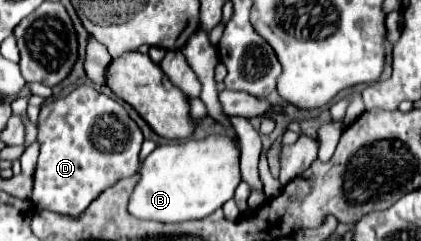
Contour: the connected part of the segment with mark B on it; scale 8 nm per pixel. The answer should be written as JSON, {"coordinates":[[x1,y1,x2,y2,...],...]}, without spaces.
{"coordinates":[[211,135,201,141,159,145,141,167,141,179,135,185,127,211,133,217,159,223,183,223,203,219,229,201,235,193,239,175,239,151,235,141,225,135]]}

